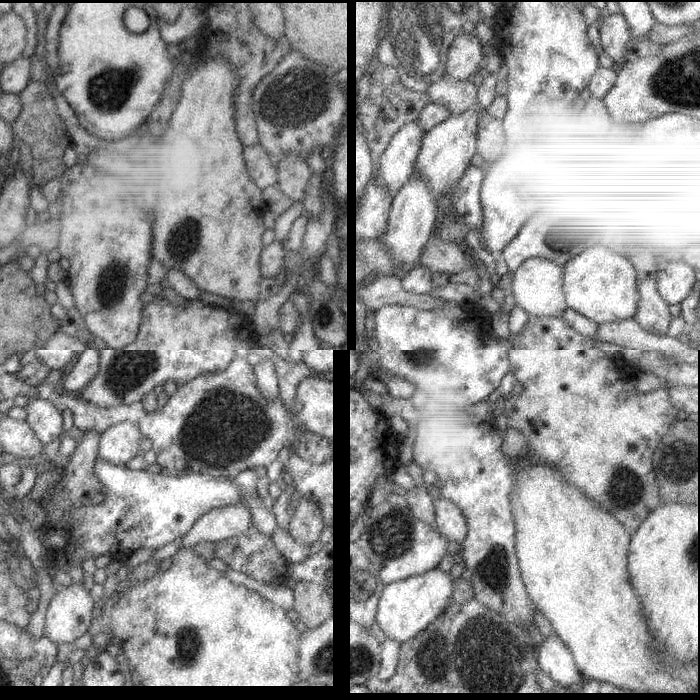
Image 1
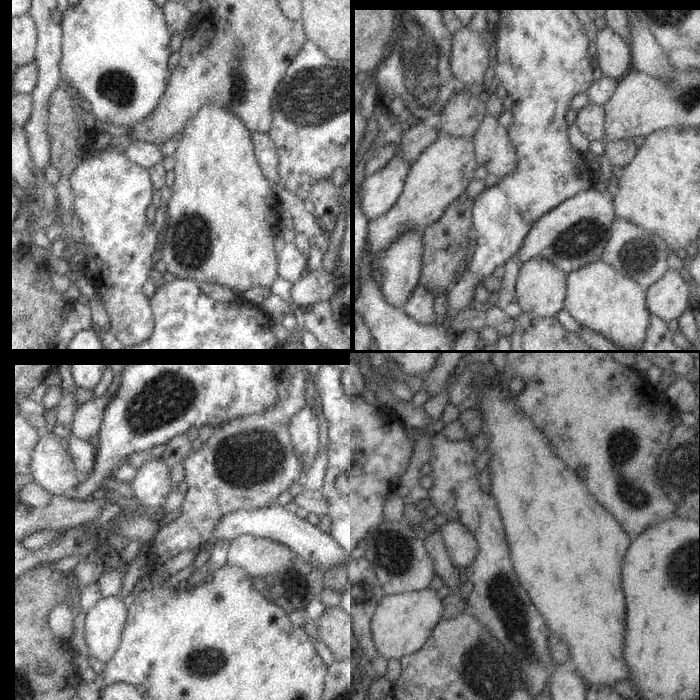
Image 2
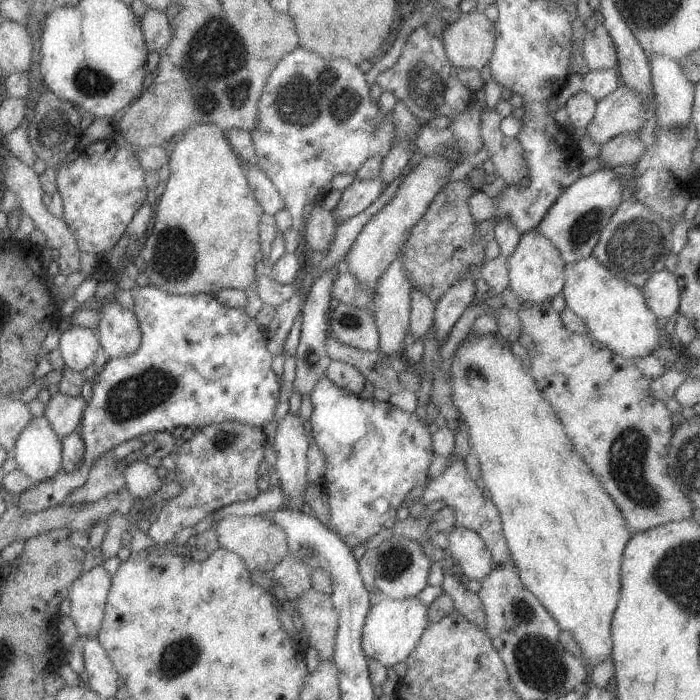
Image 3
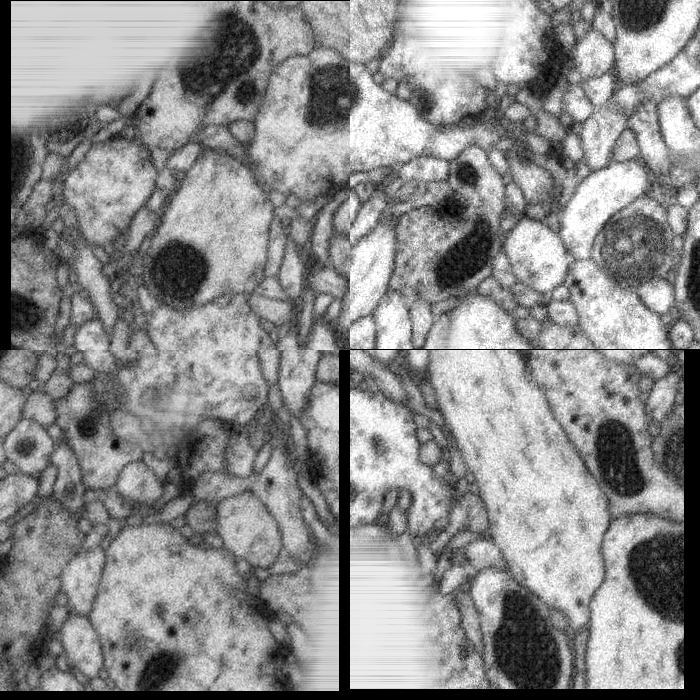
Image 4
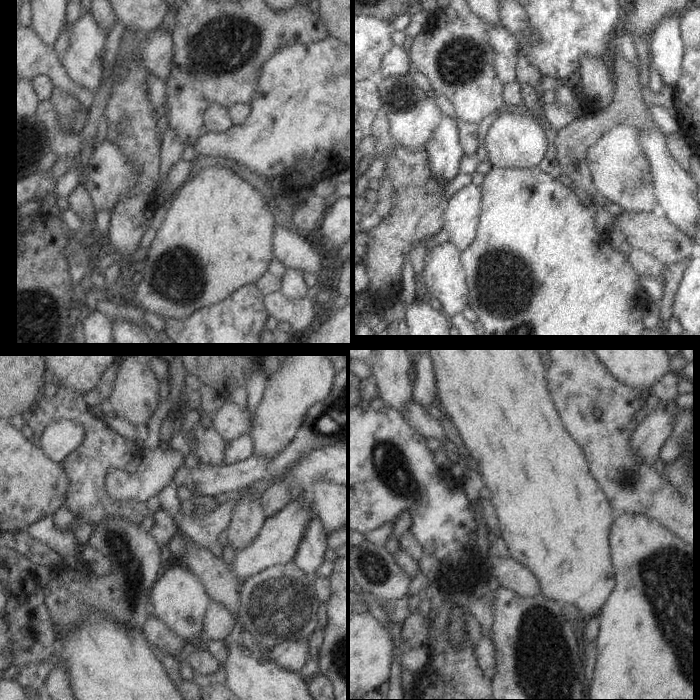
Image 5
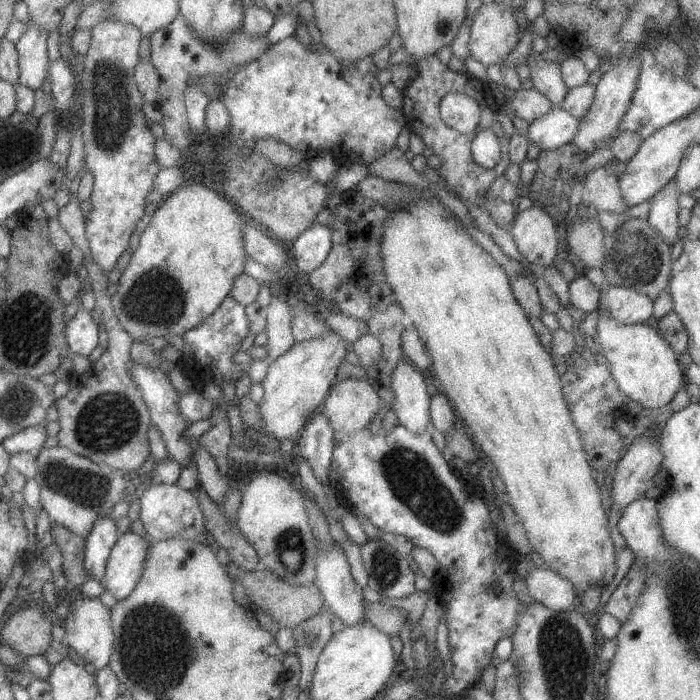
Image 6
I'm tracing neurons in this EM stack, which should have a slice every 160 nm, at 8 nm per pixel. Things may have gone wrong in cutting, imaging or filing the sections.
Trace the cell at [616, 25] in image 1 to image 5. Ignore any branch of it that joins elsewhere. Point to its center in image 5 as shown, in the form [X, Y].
[229, 422]

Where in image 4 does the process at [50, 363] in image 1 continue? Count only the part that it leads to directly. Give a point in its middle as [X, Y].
[91, 341]

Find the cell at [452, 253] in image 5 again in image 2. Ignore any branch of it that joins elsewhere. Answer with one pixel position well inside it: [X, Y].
[121, 699]

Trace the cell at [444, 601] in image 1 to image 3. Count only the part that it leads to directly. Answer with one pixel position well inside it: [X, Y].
[392, 628]

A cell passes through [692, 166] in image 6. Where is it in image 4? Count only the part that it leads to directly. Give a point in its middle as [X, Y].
[675, 124]

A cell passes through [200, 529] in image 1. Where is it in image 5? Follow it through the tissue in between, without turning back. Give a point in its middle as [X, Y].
[617, 161]

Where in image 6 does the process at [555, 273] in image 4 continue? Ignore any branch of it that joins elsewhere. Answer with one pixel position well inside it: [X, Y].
[535, 235]

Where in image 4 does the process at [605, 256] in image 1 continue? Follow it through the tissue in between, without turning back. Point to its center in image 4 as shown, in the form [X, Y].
[634, 338]

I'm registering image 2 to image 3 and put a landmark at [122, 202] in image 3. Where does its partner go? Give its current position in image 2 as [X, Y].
[133, 201]

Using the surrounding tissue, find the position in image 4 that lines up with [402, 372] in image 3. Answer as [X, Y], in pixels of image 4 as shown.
[386, 360]

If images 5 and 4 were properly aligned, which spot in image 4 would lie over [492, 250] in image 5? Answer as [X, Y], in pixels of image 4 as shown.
[125, 606]

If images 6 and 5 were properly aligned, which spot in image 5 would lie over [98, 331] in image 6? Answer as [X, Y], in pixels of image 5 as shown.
[114, 323]

